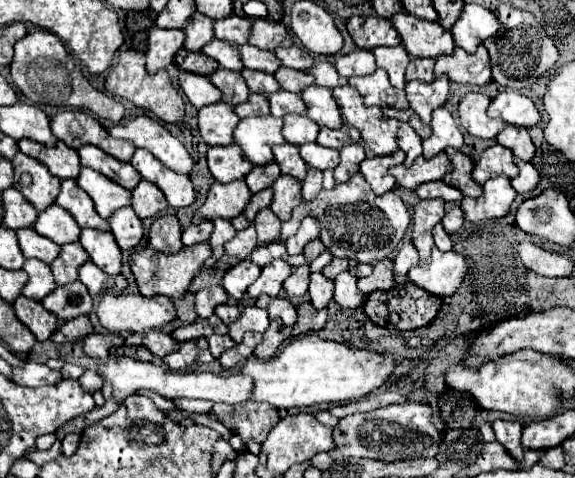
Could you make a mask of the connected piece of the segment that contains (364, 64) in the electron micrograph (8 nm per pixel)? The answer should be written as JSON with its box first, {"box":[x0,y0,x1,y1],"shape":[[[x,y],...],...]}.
{"box":[335,49,375,77],"shape":[[[353,49],[347,55],[341,55],[335,63],[339,75],[353,77],[353,75],[369,75],[375,71],[375,59],[367,49]]]}

